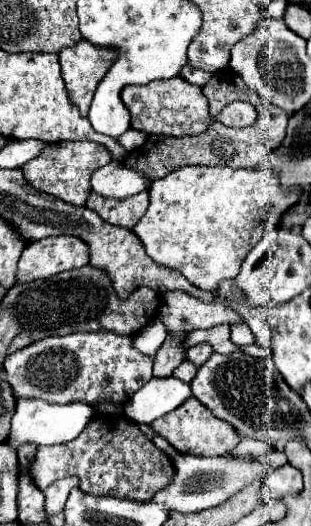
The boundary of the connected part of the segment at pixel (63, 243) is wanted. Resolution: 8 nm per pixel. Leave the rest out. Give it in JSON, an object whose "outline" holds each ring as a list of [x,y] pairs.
{"outline":[[[63,234],[30,242],[18,262],[17,282],[29,282],[89,264],[89,248],[75,236]]]}

